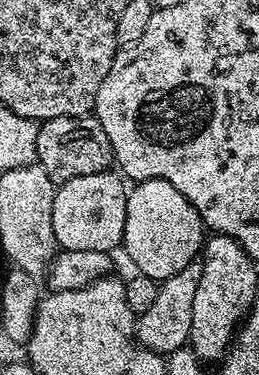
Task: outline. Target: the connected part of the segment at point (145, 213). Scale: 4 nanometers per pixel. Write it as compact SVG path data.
M143 180L134 183L128 189L125 201L127 214L123 249L140 275L160 282L179 274L183 266L198 259L207 229L201 223L195 206L191 206L191 202L187 202L171 182Z

